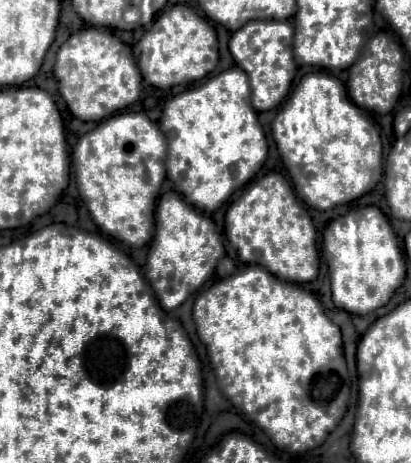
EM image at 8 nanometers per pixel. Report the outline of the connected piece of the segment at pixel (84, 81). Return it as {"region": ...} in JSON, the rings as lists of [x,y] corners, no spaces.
{"region":[[[85,27],[73,33],[57,51],[55,79],[69,111],[81,121],[101,121],[133,105],[141,95],[141,73],[131,47],[107,29]]]}

